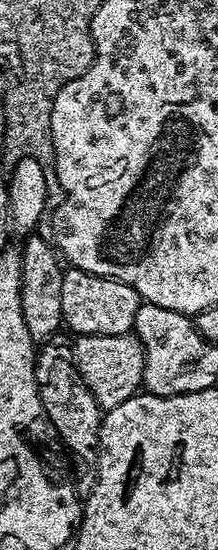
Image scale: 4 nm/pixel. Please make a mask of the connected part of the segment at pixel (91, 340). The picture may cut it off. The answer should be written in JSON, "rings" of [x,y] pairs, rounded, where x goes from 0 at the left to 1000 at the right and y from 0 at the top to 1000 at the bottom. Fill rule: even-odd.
{"rings":[[[610,604],[532,611],[381,607],[335,618],[344,620],[330,622],[335,662],[472,747],[569,735],[569,727],[638,715],[661,680],[661,633],[628,607]]]}

